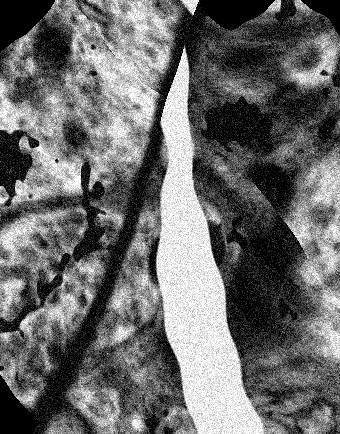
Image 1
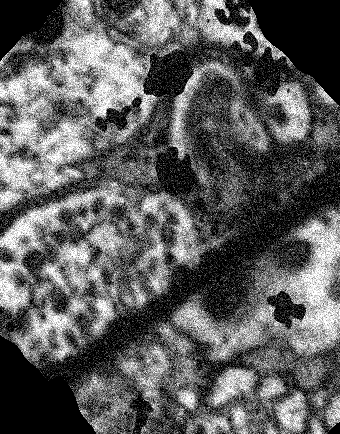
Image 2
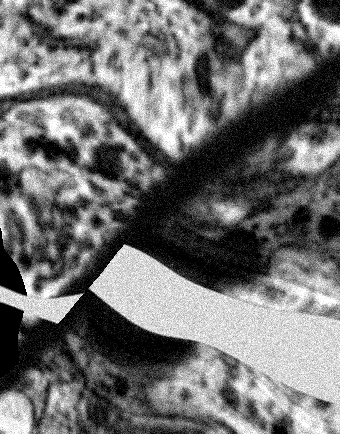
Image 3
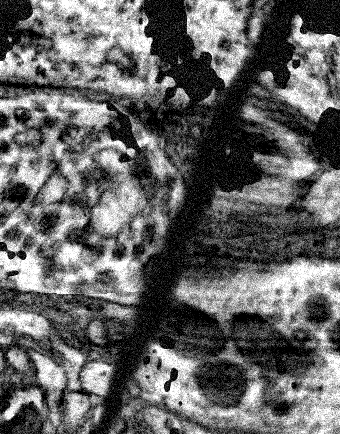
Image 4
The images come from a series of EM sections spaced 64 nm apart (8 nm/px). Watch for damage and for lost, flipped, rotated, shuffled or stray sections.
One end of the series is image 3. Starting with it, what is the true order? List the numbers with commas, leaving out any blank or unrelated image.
3, 1, 2, 4

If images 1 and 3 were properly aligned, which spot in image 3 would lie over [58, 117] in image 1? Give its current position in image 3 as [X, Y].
[201, 36]

